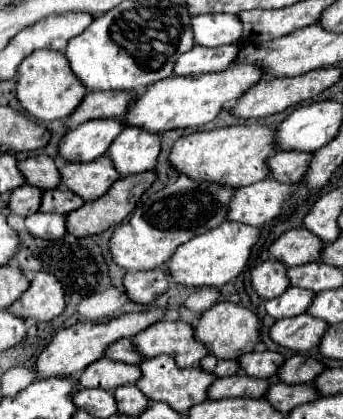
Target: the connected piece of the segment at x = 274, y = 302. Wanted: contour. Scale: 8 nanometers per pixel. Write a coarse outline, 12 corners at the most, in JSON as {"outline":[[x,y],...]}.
{"outline":[[289,287],[269,299],[265,309],[273,319],[305,313],[311,291]]}

